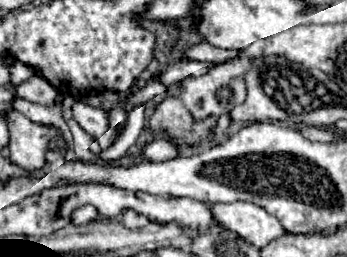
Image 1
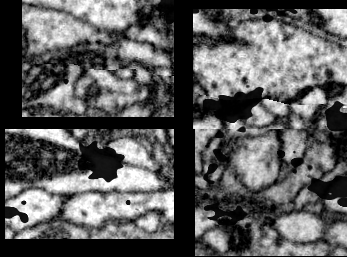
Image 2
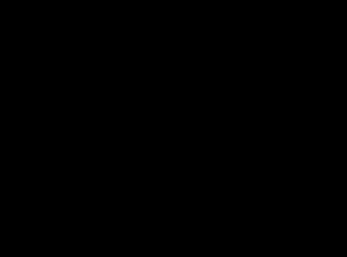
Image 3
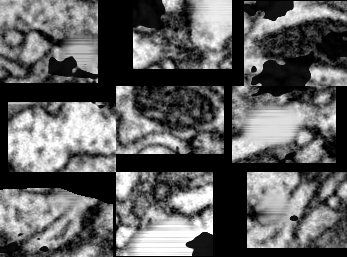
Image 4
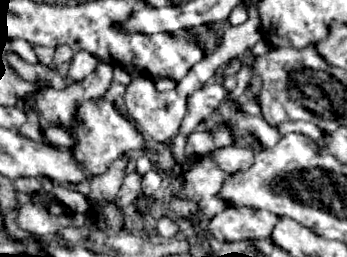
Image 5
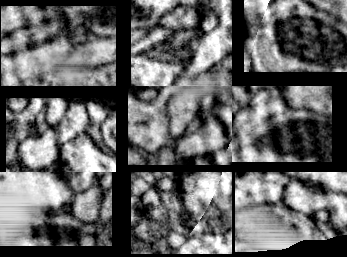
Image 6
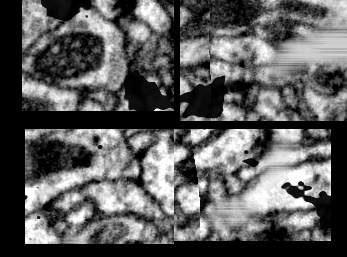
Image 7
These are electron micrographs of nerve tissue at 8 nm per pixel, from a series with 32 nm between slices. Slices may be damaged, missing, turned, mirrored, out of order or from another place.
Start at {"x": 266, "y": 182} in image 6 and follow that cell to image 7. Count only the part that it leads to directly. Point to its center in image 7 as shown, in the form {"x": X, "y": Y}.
{"x": 125, "y": 197}

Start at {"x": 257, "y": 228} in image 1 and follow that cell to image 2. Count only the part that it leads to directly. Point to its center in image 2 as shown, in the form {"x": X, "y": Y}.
{"x": 34, "y": 206}

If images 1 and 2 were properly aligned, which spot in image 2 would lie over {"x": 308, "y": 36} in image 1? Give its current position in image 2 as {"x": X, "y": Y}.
{"x": 56, "y": 22}

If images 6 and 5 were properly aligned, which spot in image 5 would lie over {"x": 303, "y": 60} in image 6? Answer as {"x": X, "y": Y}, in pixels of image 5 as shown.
{"x": 309, "y": 111}

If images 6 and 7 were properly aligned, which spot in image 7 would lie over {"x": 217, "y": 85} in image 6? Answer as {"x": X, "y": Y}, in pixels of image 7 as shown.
{"x": 154, "y": 53}

